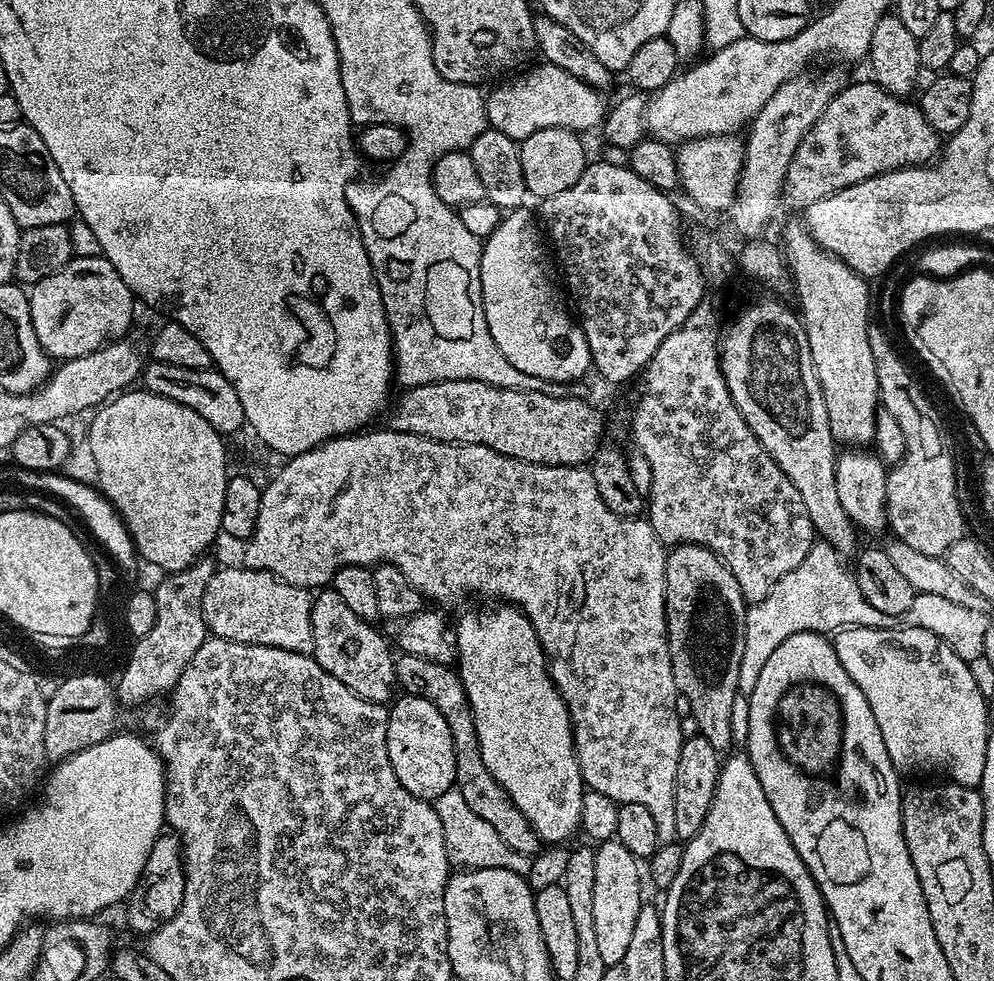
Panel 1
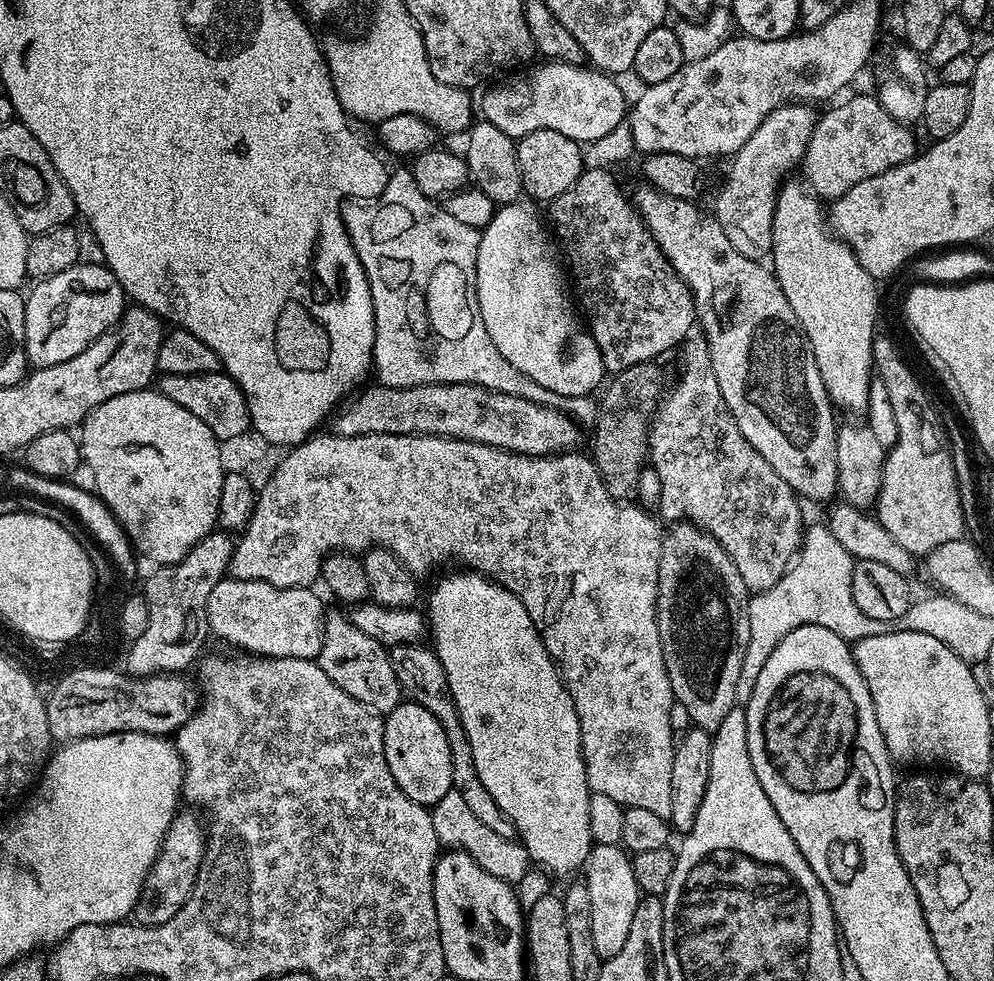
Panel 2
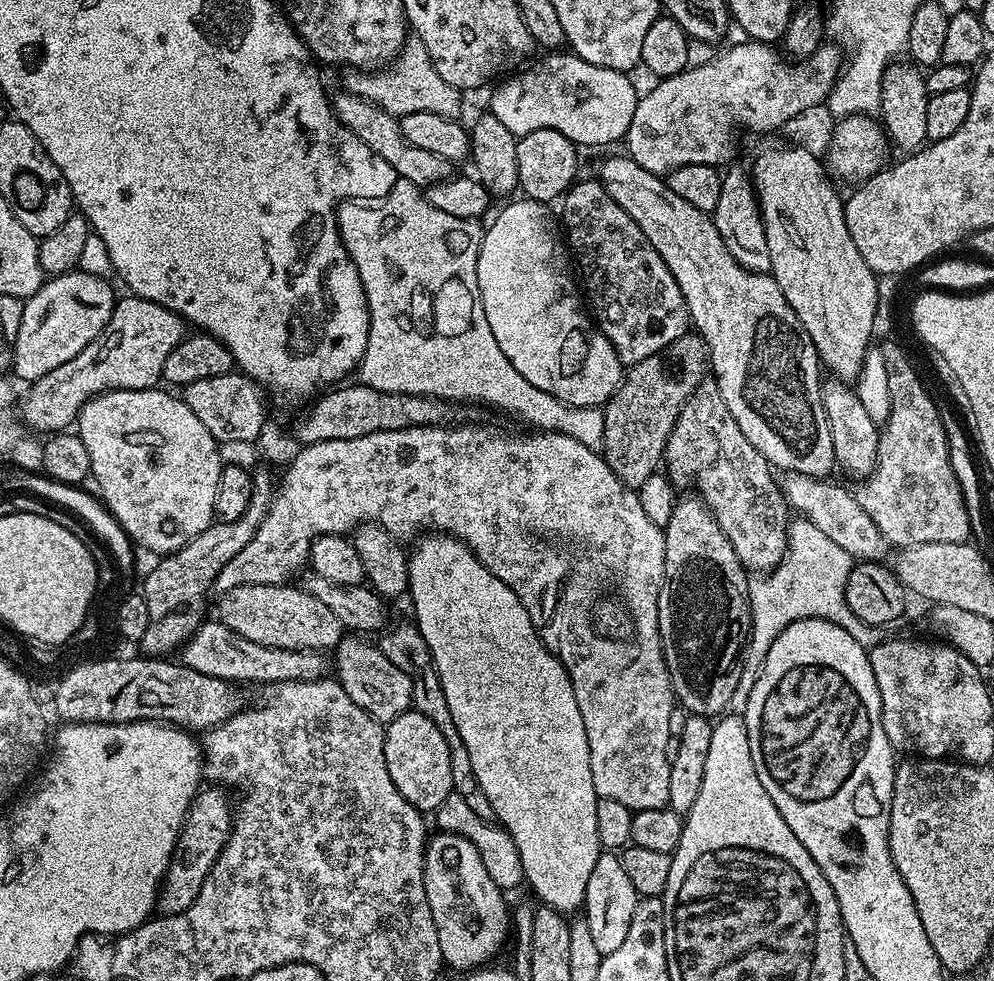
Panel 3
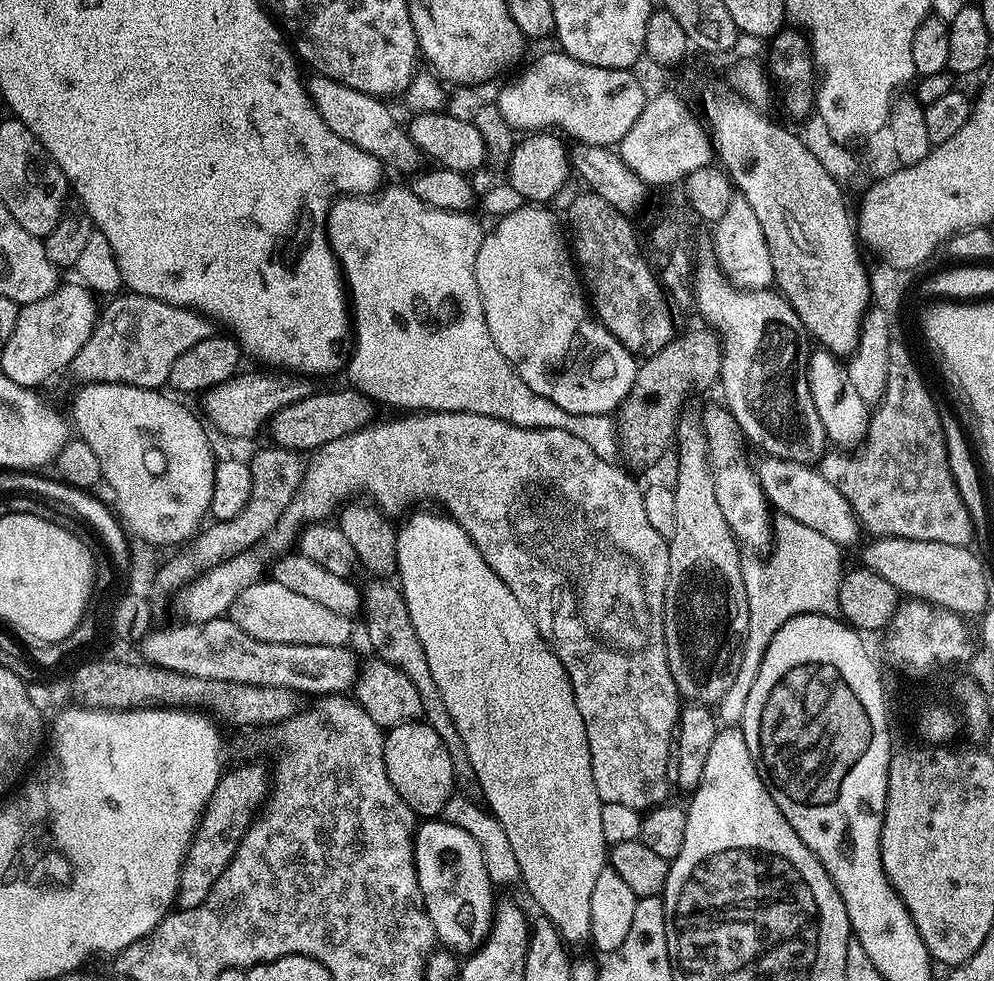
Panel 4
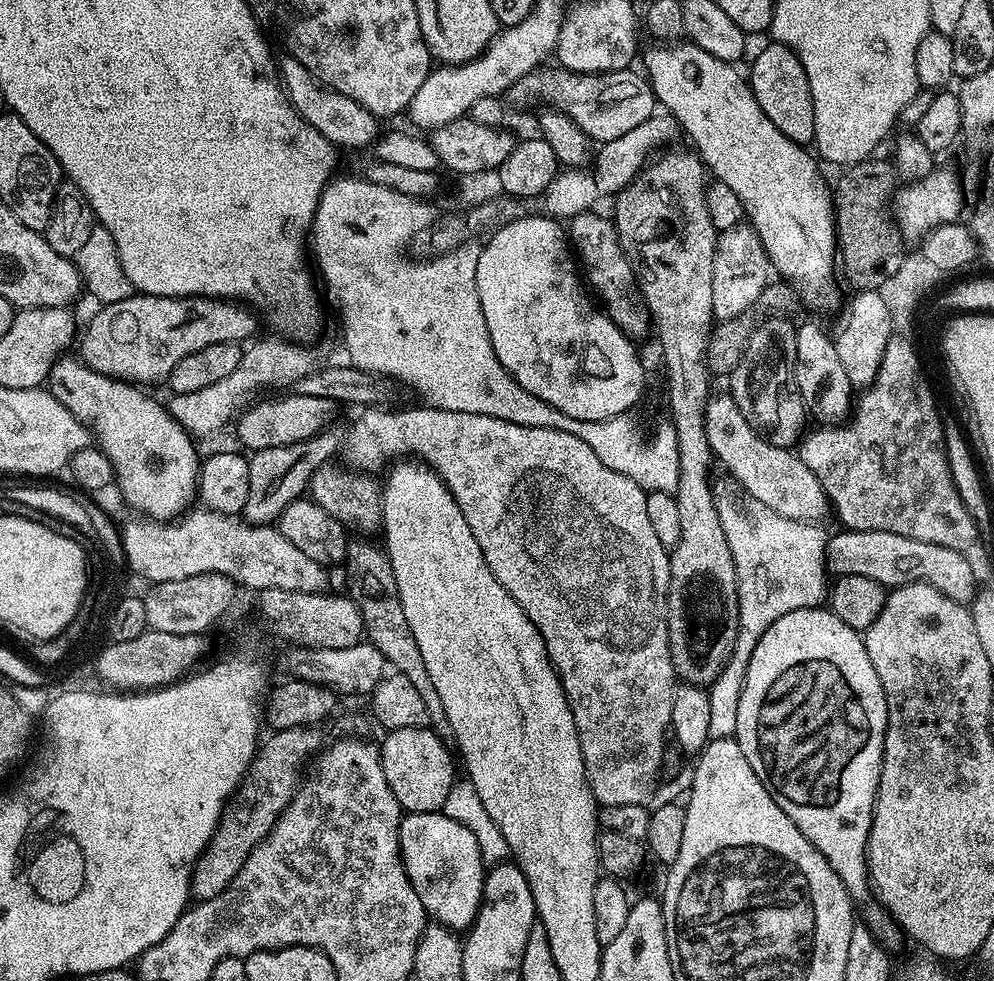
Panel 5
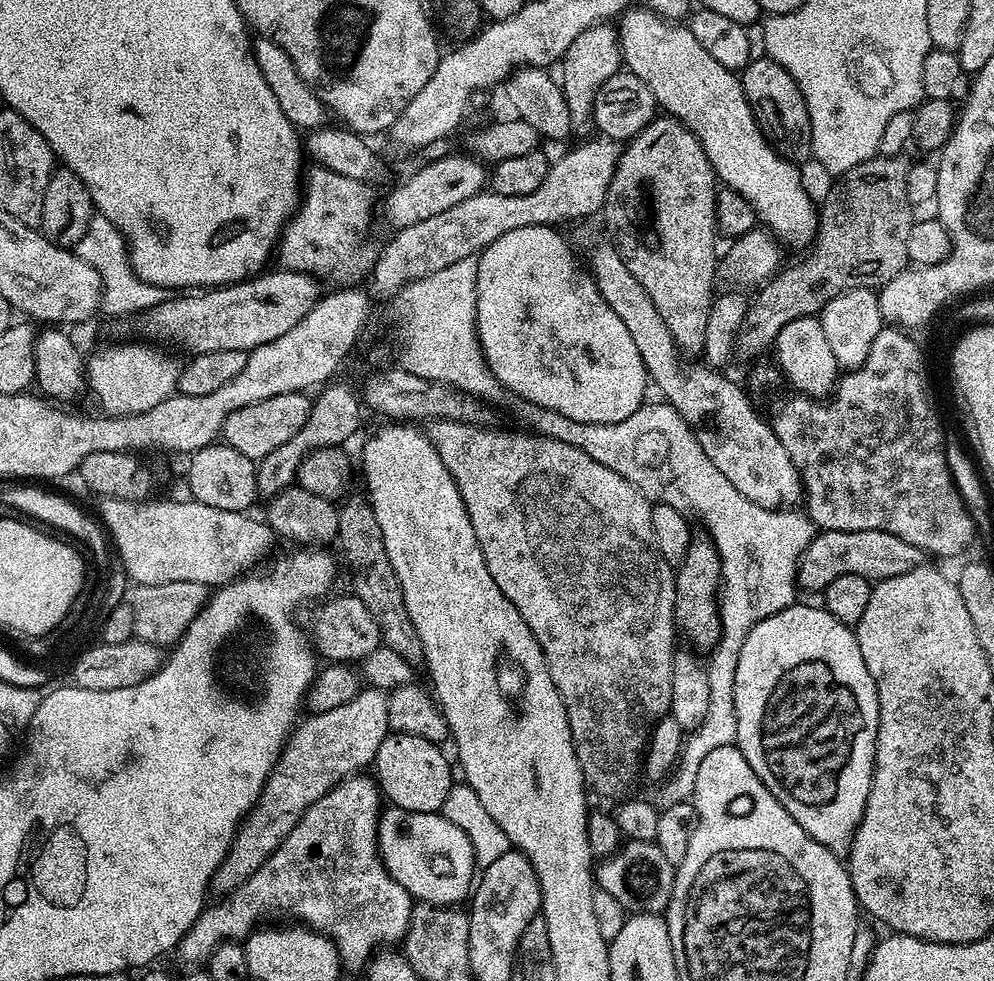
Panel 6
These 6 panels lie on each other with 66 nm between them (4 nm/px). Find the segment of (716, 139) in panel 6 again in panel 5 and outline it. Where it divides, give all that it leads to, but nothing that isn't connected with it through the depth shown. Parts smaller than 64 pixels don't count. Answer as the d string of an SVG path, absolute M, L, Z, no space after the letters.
M668 42L663 46L652 46L648 53L644 56L644 68L646 79L651 84L655 99L658 101L659 107L663 109L667 115L676 119L679 131L684 132L692 139L691 147L695 149L701 160L704 161L705 169L709 173L713 172L716 180L726 182L726 186L730 186L730 190L734 190L734 194L738 194L738 202L742 202L744 214L747 223L758 234L758 238L762 242L762 246L768 255L769 265L774 269L777 277L783 278L787 283L791 284L797 295L802 299L803 307L817 308L820 312L832 312L841 307L840 290L834 284L834 274L838 266L838 249L836 247L836 214L832 207L832 188L824 181L824 176L820 173L820 168L816 165L817 157L805 145L796 144L790 139L784 131L776 125L775 120L766 118L766 114L762 114L762 106L758 106L758 98L754 98L752 88L749 86L745 73L736 69L735 63L723 60L722 58L714 58L714 54L710 54L706 50L702 50L698 45L691 42Z

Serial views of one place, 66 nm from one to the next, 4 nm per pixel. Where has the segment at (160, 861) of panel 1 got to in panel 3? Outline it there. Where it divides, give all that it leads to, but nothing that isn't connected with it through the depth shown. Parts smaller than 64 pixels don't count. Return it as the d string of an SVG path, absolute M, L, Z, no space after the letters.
M208 787L196 793L191 807L188 808L188 817L184 819L180 841L176 843L176 854L172 857L168 873L164 875L163 884L160 885L158 908L163 915L173 916L184 912L200 897L202 886L232 833L233 801L232 804L228 801L228 796L224 793L227 791L223 787Z

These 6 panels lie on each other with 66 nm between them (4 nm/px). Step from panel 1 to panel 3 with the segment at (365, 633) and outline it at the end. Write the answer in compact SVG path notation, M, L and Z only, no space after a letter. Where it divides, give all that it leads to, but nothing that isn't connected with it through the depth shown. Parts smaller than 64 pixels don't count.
M348 634L341 639L334 649L334 655L340 661L335 661L334 672L340 684L354 698L358 706L378 721L387 722L398 718L398 714L409 711L413 707L412 702L412 683L386 654L375 643L367 644L367 639L361 638L356 634Z

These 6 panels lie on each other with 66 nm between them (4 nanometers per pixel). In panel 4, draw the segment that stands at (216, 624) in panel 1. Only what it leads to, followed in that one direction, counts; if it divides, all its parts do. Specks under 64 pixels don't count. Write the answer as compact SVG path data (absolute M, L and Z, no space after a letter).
M261 578L255 584L246 586L228 607L227 619L233 620L246 634L262 642L286 642L306 646L347 645L352 636L352 623L349 617L314 602L303 594L296 594L282 582L271 578Z

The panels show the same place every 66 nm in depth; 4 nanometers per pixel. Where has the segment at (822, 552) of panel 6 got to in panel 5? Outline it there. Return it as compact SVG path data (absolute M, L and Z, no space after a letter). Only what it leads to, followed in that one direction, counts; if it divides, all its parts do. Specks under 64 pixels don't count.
M840 530L837 536L829 535L824 562L833 577L862 574L862 578L874 578L886 590L903 584L925 583L942 590L946 598L966 604L978 575L968 558L958 550L934 546L934 542L918 542L918 538L902 538L902 534L890 534L886 530Z

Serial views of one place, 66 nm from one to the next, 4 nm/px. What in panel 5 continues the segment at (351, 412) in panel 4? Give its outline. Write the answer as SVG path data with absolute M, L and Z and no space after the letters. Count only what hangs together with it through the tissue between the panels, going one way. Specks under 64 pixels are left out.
M291 394L280 396L277 400L264 400L261 404L255 404L245 407L235 421L236 436L241 444L239 447L248 448L244 450L249 453L270 450L270 446L290 446L294 442L302 442L329 427L333 423L332 415L338 411L337 405L326 398Z

